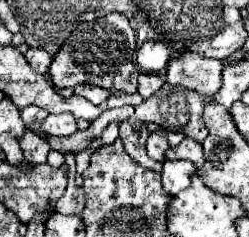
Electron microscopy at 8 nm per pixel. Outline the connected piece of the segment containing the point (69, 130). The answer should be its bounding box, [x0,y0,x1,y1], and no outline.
[41,113,77,135]

